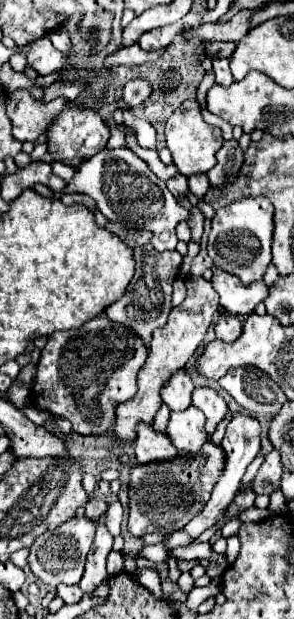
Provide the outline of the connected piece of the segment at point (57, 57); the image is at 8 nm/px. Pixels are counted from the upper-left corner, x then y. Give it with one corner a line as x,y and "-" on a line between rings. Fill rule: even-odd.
42,37
42,39
32,41
26,57
28,57
28,63
40,75
48,75
48,73
54,73
54,71
62,69
64,67
64,61
66,61
66,57
50,43
48,37

